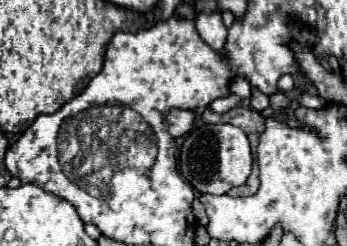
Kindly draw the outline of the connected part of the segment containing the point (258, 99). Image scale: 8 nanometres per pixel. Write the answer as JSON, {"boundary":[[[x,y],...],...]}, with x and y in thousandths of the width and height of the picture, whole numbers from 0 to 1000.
{"boundary":[[[723,358],[723,439],[741,455],[758,455],[769,431],[775,431],[775,390],[741,358]]]}

